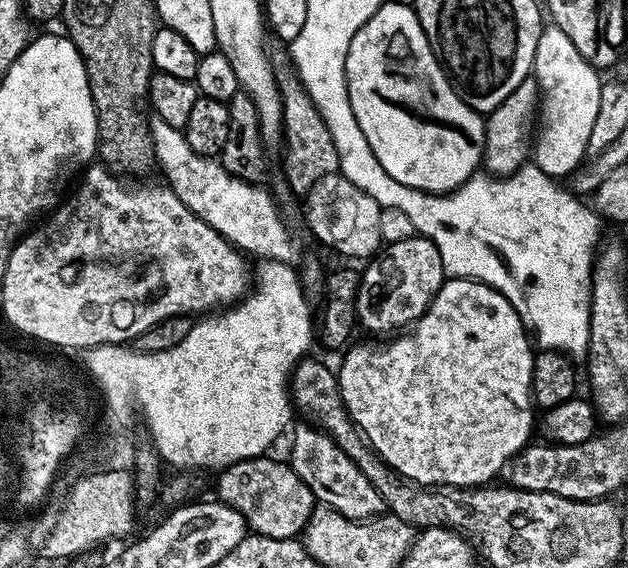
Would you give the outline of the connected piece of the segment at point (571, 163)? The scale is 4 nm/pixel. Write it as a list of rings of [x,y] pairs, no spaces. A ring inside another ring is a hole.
[[[556,26],[543,27],[532,69],[538,82],[540,115],[532,145],[532,160],[544,174],[555,178],[569,177],[587,159],[588,137],[596,123],[596,110],[600,110],[600,90],[604,80],[599,69],[589,64],[572,46],[572,38]]]

